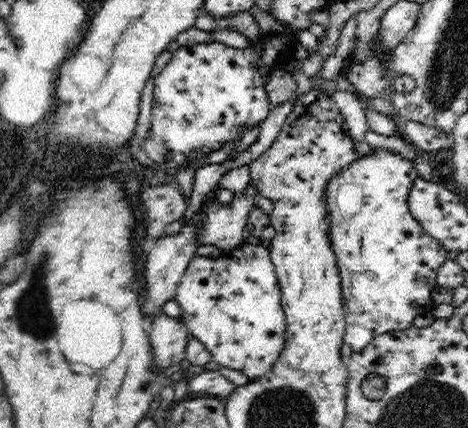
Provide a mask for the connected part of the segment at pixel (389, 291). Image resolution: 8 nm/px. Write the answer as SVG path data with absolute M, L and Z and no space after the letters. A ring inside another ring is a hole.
M372 147L372 151L366 155L357 157L354 161L351 161L343 169L338 170L333 177L327 181L324 186L324 204L326 204L326 219L328 220L327 236L330 242L330 247L336 256L336 263L339 269L341 279L341 289L343 292L343 303L346 308L346 330L344 335L344 342L351 345L354 352L363 350L364 346L367 346L377 336L392 332L403 331L413 327L413 322L416 317L423 316L427 312L432 312L434 306L433 292L439 289L437 284L437 272L443 262L447 260L447 254L449 251L439 242L437 242L425 229L423 225L419 223L419 220L415 218L415 215L411 213L411 207L409 207L409 196L411 196L411 188L415 186L419 176L419 169L415 166L415 161L411 161L409 157L401 155L401 153L395 153L387 147Z

